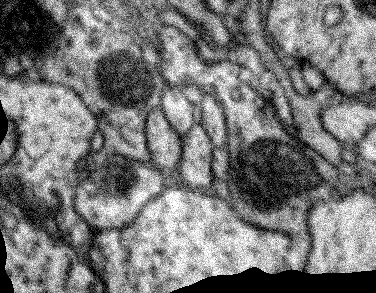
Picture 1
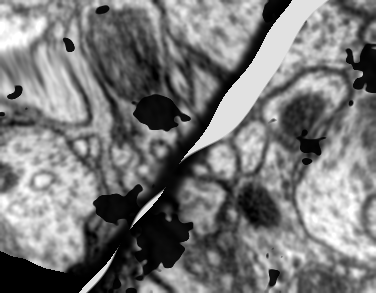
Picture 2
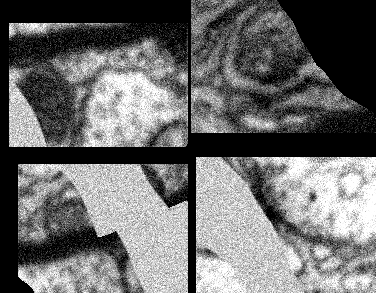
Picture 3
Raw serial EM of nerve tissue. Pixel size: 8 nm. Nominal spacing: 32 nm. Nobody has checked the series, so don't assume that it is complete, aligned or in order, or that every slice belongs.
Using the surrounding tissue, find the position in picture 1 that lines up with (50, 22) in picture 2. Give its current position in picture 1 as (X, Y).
(362, 156)

